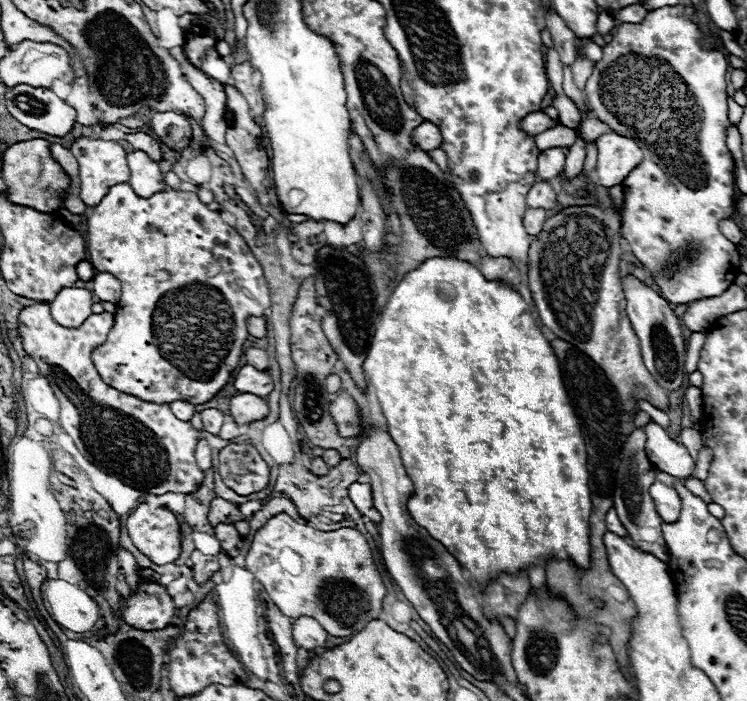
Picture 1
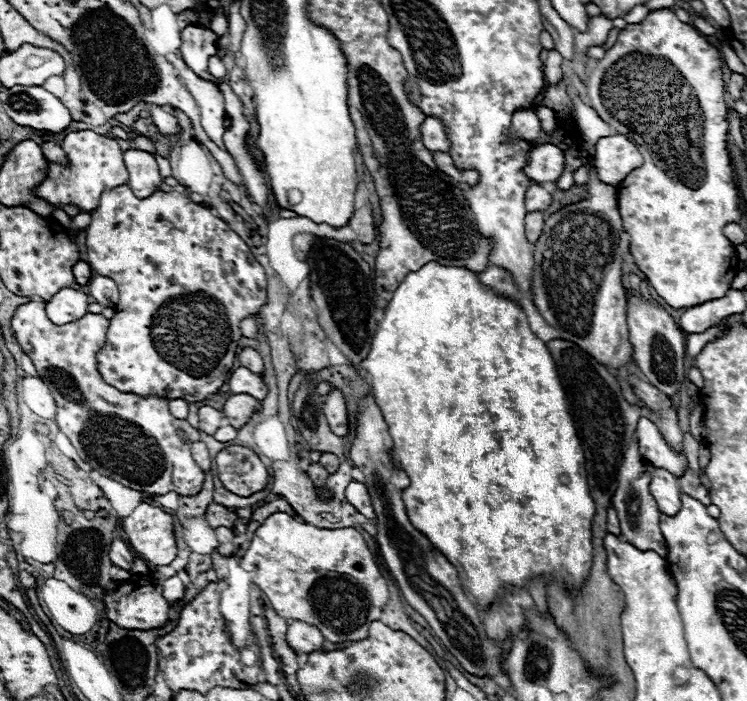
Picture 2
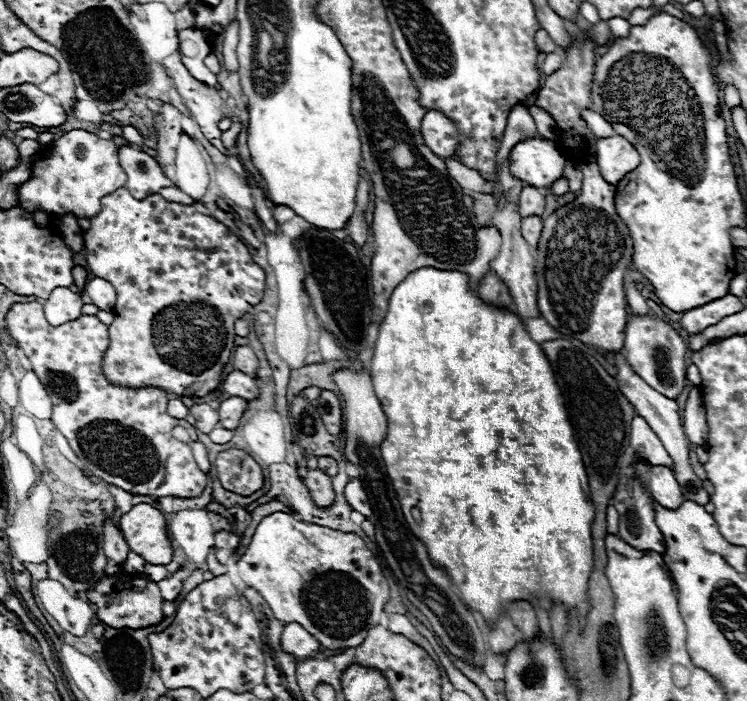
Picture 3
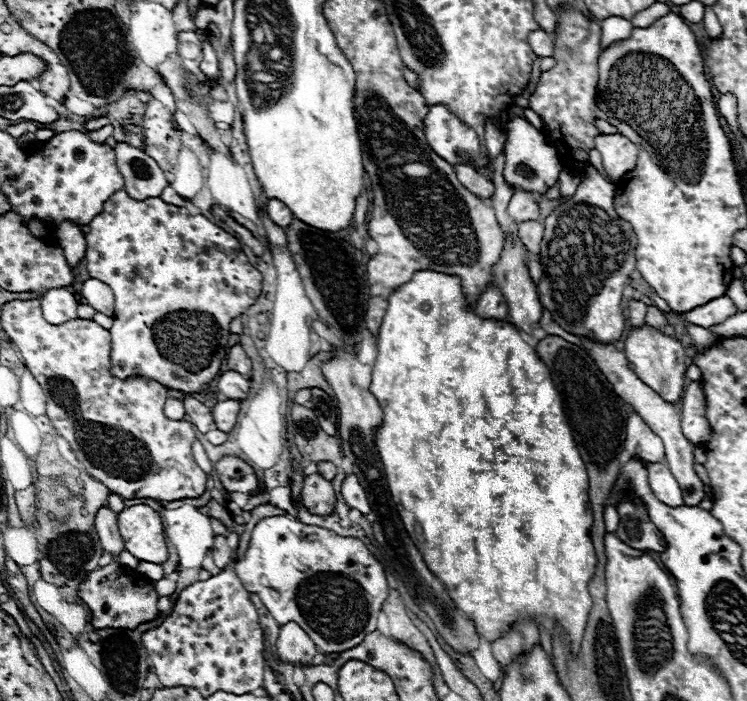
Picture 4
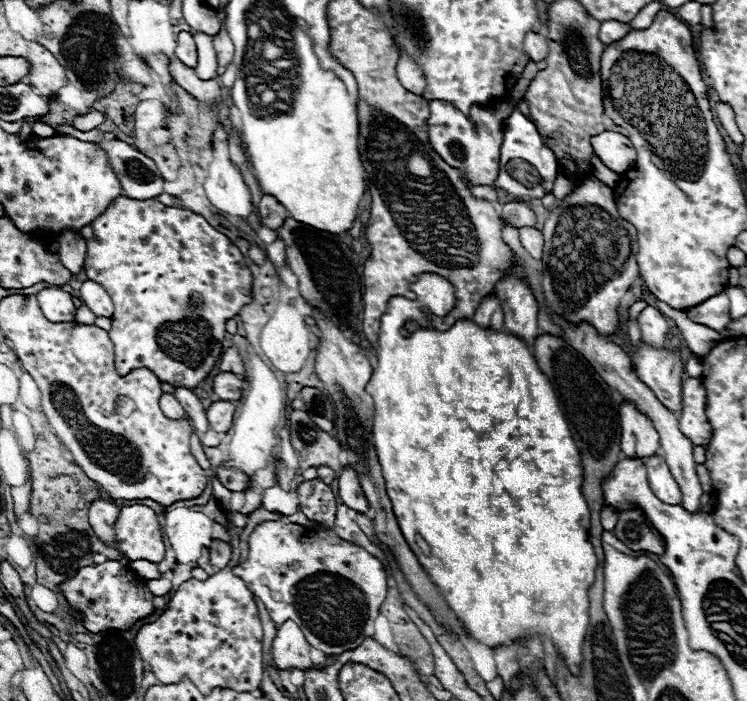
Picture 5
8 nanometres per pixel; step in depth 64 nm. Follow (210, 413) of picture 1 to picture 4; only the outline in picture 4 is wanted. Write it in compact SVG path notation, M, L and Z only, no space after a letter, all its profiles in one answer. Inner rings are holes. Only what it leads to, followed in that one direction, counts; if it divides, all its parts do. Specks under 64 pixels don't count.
M184 394L184 410L190 416L190 422L202 432L206 434L208 430L214 428L214 420L212 420L212 410L208 406L204 406L202 402L198 402L192 394Z

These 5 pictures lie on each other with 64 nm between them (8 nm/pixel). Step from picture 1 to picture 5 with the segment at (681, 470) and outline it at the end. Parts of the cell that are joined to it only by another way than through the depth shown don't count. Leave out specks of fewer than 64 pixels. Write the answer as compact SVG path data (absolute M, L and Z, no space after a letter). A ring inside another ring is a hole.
M632 402L618 406L620 416L620 450L628 458L646 458L656 454L660 438L648 416L644 416Z

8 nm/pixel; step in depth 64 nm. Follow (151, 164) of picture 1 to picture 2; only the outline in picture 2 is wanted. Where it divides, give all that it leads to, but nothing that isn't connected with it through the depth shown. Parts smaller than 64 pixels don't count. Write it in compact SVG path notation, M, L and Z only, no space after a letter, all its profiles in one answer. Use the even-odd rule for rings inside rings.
M124 150L124 164L128 168L128 186L132 188L134 196L150 196L152 192L158 192L164 184L164 178L160 176L158 164L150 152L144 150Z

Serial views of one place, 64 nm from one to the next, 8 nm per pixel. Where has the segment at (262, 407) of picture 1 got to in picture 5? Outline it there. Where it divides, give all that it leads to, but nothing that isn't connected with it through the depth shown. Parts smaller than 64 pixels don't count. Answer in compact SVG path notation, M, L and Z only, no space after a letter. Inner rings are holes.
M222 400L212 402L206 408L208 426L216 432L228 432L232 426L232 420L234 420L234 412L236 412L234 402L222 402Z

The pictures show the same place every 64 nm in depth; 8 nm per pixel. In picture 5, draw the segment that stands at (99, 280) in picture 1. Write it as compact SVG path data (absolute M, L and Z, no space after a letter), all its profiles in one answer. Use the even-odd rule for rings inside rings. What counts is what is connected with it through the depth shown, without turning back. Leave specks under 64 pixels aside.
M86 280L80 288L80 300L84 302L84 306L88 306L94 316L104 316L104 318L110 318L112 312L114 312L114 304L110 300L110 296L106 294L106 290L92 282L92 280Z

